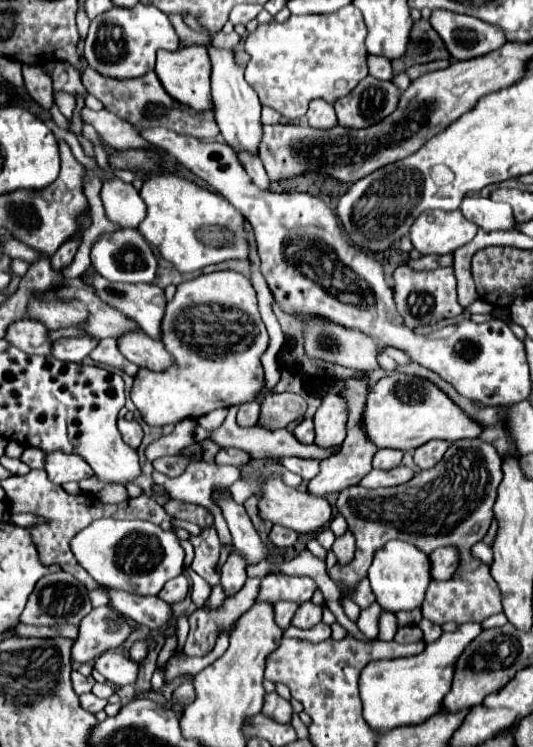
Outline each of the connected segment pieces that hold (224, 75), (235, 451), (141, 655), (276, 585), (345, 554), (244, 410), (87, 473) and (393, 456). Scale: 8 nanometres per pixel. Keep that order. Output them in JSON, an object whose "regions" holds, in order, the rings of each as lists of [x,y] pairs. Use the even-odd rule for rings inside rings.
{"regions":[[[[206,44],[206,50],[212,60],[212,102],[220,132],[234,150],[252,150],[256,154],[262,134],[262,122],[260,122],[262,106],[258,94],[244,80],[244,68],[234,60],[236,50],[216,48],[214,44]]],[[[220,448],[218,454],[214,456],[216,464],[232,464],[232,466],[240,466],[244,464],[244,460],[248,460],[246,452],[240,448]]],[[[136,640],[136,642],[132,644],[132,648],[130,648],[130,656],[132,656],[132,660],[136,660],[136,662],[144,660],[144,658],[148,656],[148,644],[146,644],[144,640]]],[[[270,574],[270,576],[262,578],[258,602],[260,602],[260,598],[264,598],[266,602],[272,602],[272,604],[280,602],[280,600],[292,600],[292,602],[304,604],[314,596],[316,590],[318,590],[318,586],[312,578]]],[[[346,530],[342,536],[336,538],[332,550],[338,558],[338,564],[348,564],[354,558],[354,534],[350,530]]],[[[256,400],[246,402],[246,404],[242,404],[240,410],[238,410],[236,424],[238,424],[238,426],[244,426],[244,428],[254,426],[254,422],[256,422],[256,414],[260,414],[260,402],[256,402]]],[[[60,450],[44,456],[44,470],[48,480],[54,484],[80,482],[92,476],[92,468],[84,462],[84,458],[76,458],[76,454],[64,454]]],[[[388,448],[386,450],[378,450],[372,466],[380,468],[380,470],[392,470],[392,468],[400,466],[402,456],[404,456],[402,450],[388,450]]]]}

